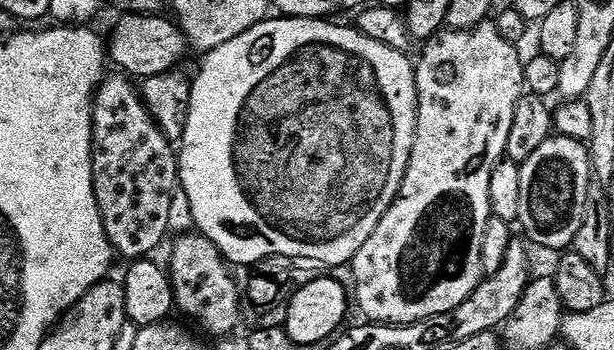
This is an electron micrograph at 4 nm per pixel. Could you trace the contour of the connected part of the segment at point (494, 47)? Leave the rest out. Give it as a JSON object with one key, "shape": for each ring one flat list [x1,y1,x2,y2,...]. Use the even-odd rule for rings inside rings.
{"shape":[[492,20,479,22,472,30,449,30,447,28,441,30,436,37,428,39,423,47,424,55,421,56,420,62,418,58,415,63,416,139,414,148,410,152,410,164,406,168,406,176,400,185,400,197,392,201,391,208,382,216,378,228,374,228,370,240,366,240,366,244,362,244,362,248,358,248,358,252,350,263,357,284,354,302,355,305,356,302,360,305,360,310,365,314,368,322,389,322,392,326,401,326,445,314,466,301,480,287,480,283,485,277,482,268,482,236,486,236,486,224,494,217,490,204,490,176,497,162,505,157,506,140,510,140,510,124,514,124,514,108,526,90,525,63,522,59,520,60,519,52,500,35,500,30,494,22]]}

